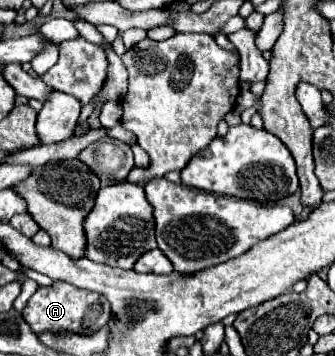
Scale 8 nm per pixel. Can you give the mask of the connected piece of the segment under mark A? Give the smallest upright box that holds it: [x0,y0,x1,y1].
[22,282,110,336]

